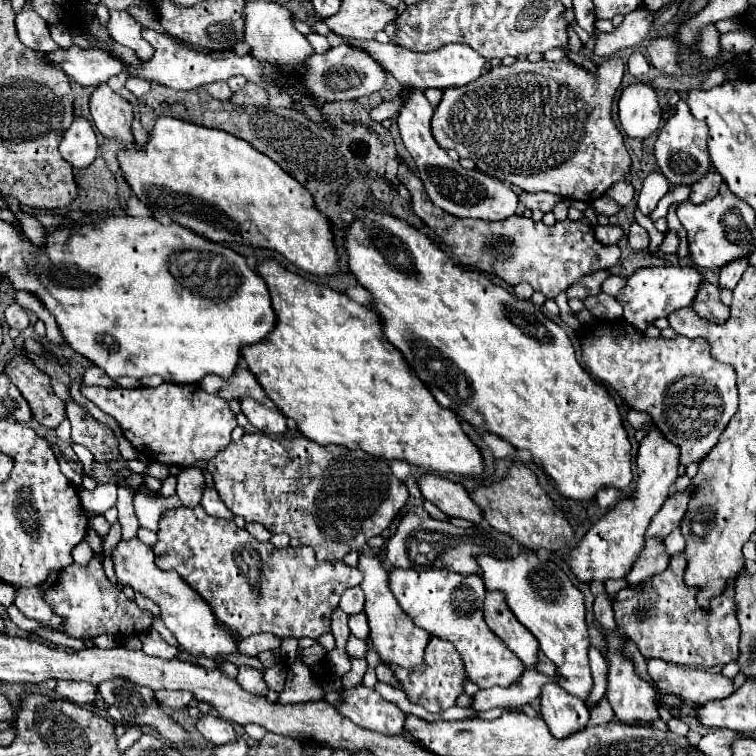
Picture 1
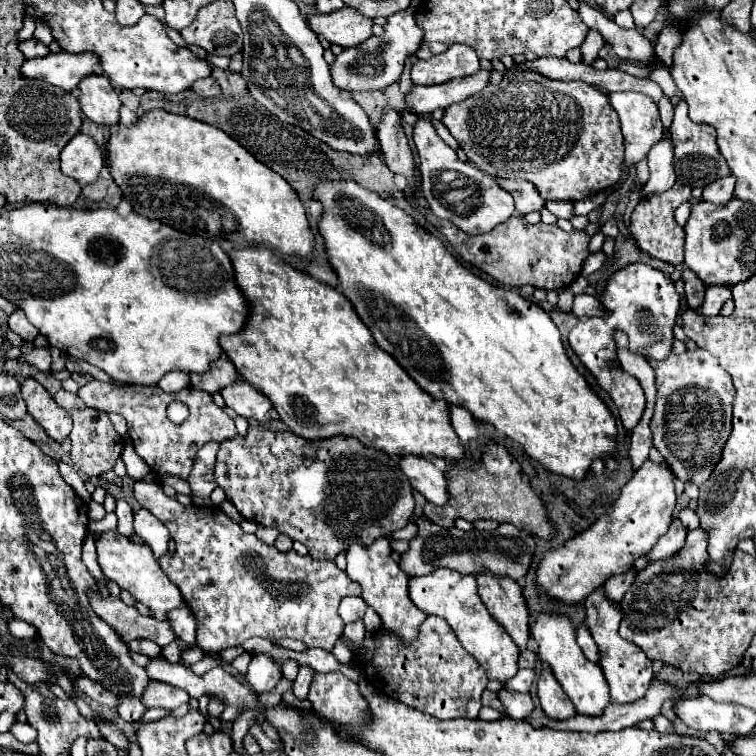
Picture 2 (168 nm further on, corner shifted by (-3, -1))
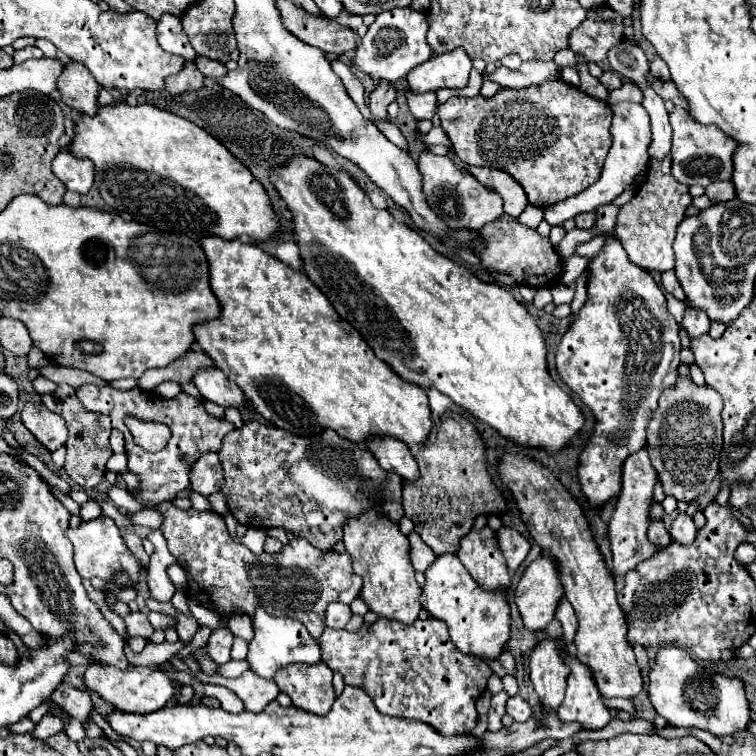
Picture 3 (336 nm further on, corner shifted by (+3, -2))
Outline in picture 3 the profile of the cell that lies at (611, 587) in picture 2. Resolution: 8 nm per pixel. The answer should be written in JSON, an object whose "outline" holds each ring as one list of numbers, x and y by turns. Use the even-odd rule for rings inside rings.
{"outline":[[640,449,636,451,634,455,630,455,624,463,624,469,622,469,622,495,616,503,616,509,614,509,614,515,612,515,612,521,608,525,608,535,610,535,610,543,612,543,612,563,614,563,614,569,612,569,612,575,616,579,622,579,630,569,634,569,638,563,650,559,658,549,664,549,664,547,656,547,648,541,648,535,646,535,646,529,650,525,650,519,648,519,648,507,652,505,652,499,654,499,654,485,658,481,658,475,648,459,648,451,646,449]]}

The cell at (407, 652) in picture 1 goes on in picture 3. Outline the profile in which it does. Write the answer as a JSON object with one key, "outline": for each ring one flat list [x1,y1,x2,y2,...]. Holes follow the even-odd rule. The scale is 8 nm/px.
{"outline":[[368,509,358,519,348,519,342,541,352,557,354,571,364,579,362,599,368,603,370,611,406,625,414,623,420,611,422,587,414,579,410,543,398,529,398,523,392,523,384,515,378,515,378,511]]}

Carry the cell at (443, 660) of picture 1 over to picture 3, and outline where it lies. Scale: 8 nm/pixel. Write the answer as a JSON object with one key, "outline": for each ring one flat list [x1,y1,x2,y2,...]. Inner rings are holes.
{"outline":[[430,617,430,619,416,619,412,625,392,623,390,619,378,619,372,625,362,625,358,631,348,633,344,629,326,629,318,645,322,649,322,661,332,669,342,673,346,685,364,687,368,695,372,695,372,703,382,715,402,717,402,719,416,719,436,727,442,735,464,735,476,727,476,699,486,691,486,681,492,675,492,669,476,655,464,655,452,643,448,635,448,627]]}

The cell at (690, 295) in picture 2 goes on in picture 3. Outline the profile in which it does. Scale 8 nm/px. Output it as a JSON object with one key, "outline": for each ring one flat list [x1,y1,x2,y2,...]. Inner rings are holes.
{"outline":[[674,271,662,273,662,287,664,287,668,293,672,293,676,299,680,299,680,301,686,299,686,295,684,295,684,291,682,291,682,287,680,287,676,275,674,275]]}

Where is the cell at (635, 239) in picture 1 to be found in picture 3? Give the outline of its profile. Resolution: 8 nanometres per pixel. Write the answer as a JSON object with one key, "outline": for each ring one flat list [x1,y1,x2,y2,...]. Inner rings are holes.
{"outline":[[668,155,668,159,664,159,660,163,652,163,652,159,650,159,644,183,638,187,634,197,624,207,620,207,616,227,614,227,616,237,622,241,626,253,628,253,628,259,646,271,664,273,664,271,674,269,672,241,674,241,678,223,686,217,686,209,692,205,688,187,684,187,682,183,676,183,676,179,672,179,670,165,672,165,670,155]]}

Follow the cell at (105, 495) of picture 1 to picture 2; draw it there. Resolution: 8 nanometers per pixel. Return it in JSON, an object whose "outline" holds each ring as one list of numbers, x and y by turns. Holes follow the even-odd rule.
{"outline":[[116,500,116,516,118,516,118,532,122,536,130,536,132,528,132,508,126,500]]}

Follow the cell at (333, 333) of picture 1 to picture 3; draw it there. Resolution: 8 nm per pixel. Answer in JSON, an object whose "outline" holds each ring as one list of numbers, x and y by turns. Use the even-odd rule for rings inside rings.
{"outline":[[208,237,200,241,200,247,208,255,210,287,222,313,218,319,198,323,194,327,194,339,212,357,214,365,244,391,254,411,294,435,316,435,324,429,334,429,354,443,364,443,368,439,366,435,390,435,406,445,420,445,428,439,432,417,426,391,400,379,400,375,380,361,362,335,338,317,324,293,302,271,288,267,242,239,226,241]]}

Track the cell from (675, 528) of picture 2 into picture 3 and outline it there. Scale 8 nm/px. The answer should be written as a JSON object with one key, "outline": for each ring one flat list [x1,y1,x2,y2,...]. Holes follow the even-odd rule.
{"outline":[[680,513,680,515,674,519,674,523,672,523,670,535,672,535,672,541,682,543,682,545,688,545,688,543,692,543,692,539,696,537,696,531,698,531,698,529,696,529,692,517,686,515,686,513]]}

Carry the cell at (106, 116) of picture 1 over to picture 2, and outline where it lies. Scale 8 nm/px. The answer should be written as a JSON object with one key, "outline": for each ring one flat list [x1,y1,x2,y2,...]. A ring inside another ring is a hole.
{"outline":[[106,76,84,78,78,88,80,88,80,96,78,96,80,108,92,122,100,126,120,124,122,100,118,92,114,92]]}

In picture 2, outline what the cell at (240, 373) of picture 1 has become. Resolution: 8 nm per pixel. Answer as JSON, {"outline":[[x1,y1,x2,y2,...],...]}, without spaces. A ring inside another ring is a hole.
{"outline":[[222,354,212,364,212,370,208,370,206,374,190,374,190,384,208,394,220,392,222,388,226,388,234,382,240,382,240,380,242,380,242,376,238,374,238,370,234,370,234,364,230,362,230,358,226,358,226,354]]}

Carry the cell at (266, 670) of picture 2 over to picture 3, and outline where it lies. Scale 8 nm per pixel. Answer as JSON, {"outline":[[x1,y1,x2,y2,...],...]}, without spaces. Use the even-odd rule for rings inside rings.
{"outline":[[256,607,256,615,252,617,252,627,254,627,254,637,250,641,248,663,250,663,250,669,260,677,272,679,278,669,290,663,314,665,314,663,320,663,322,659,316,639,312,639,312,635,308,635,308,631,304,631,304,627,294,619,278,619,268,615,262,607]]}

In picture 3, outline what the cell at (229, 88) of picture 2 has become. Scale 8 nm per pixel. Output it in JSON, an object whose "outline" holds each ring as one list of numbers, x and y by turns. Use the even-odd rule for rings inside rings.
{"outline":[[198,57,196,67,200,69,200,73,204,77,222,77,222,75,226,75,226,67,220,61,212,61,208,57]]}

